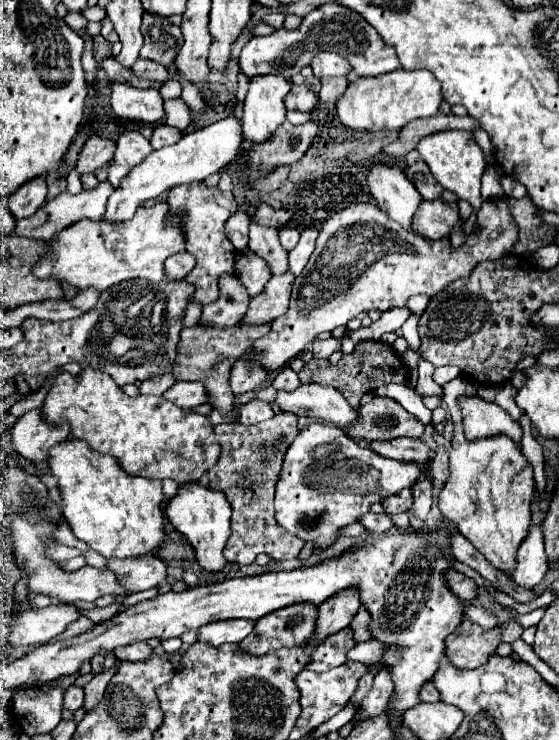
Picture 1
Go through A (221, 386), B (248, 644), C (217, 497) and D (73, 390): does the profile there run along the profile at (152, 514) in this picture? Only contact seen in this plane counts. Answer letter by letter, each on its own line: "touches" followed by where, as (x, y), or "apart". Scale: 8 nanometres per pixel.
A: apart
B: apart
C: touches (164, 510)
D: touches (112, 457)

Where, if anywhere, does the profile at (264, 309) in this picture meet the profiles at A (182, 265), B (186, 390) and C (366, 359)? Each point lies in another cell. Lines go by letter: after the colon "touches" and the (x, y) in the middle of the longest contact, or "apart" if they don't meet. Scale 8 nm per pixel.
A: apart
B: apart
C: apart

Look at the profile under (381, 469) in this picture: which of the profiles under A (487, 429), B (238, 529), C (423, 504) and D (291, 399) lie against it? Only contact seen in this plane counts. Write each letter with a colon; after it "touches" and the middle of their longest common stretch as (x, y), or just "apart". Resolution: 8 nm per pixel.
A: apart
B: touches (274, 495)
C: touches (419, 479)
D: touches (334, 425)

